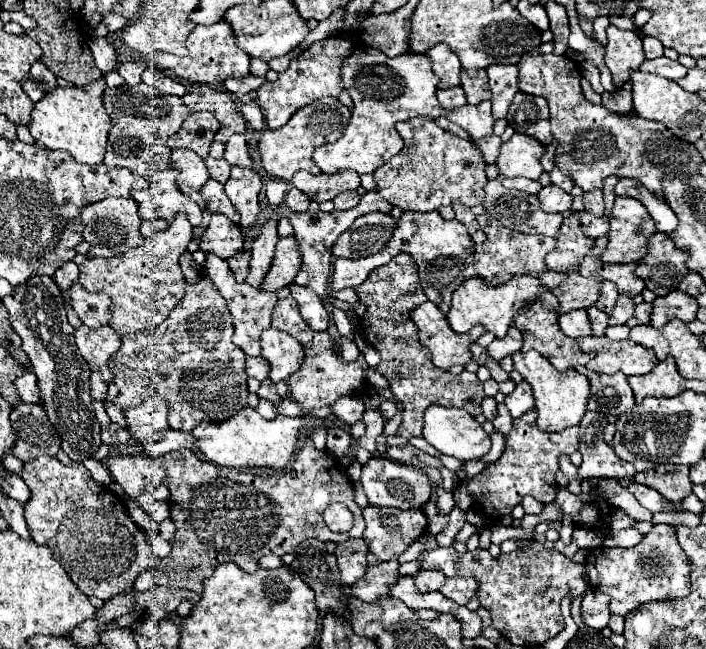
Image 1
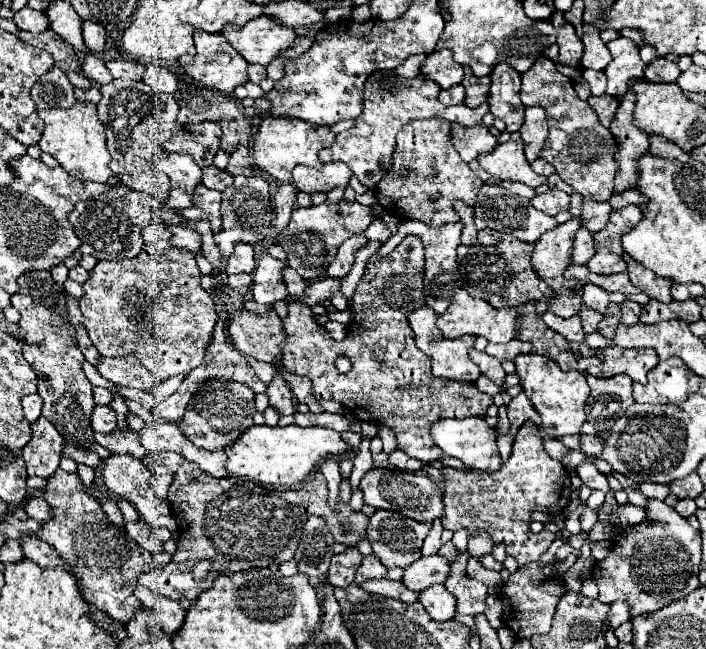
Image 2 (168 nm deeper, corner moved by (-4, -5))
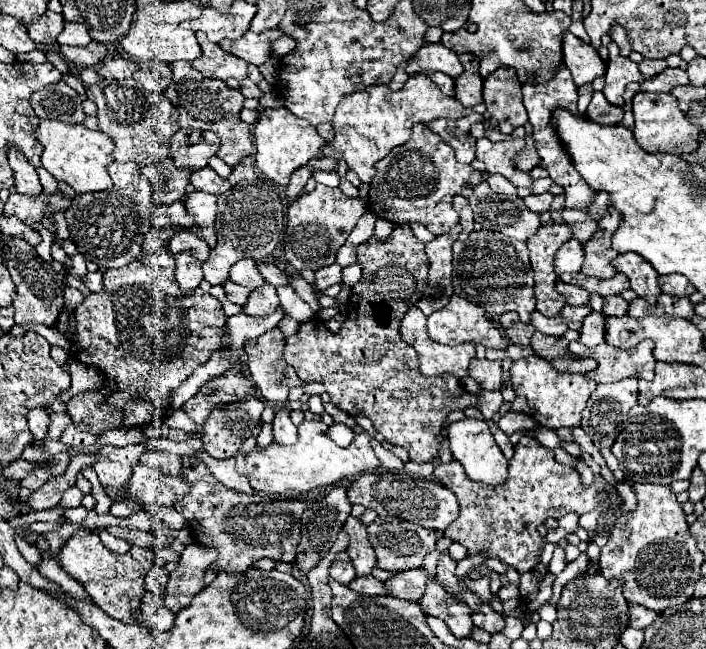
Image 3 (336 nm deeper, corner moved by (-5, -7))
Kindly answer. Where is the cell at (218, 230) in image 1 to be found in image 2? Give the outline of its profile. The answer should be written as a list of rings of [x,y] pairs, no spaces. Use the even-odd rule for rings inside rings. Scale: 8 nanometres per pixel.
[[[238,244],[234,256],[228,258],[226,274],[250,274],[256,268],[254,250],[250,244]]]

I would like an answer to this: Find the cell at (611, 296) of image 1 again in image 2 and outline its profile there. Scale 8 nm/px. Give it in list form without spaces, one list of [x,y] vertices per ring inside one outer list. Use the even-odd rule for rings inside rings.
[[[592,284],[582,286],[582,302],[584,302],[584,306],[590,306],[592,310],[598,310],[600,314],[604,314],[608,304],[610,304],[608,292],[604,292],[604,290],[600,290],[598,286],[592,286]]]

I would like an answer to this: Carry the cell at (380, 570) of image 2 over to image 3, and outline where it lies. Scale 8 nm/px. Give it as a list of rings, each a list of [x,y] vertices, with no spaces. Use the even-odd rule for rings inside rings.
[[[349,516],[345,522],[347,534],[349,534],[349,546],[347,546],[347,554],[355,566],[357,576],[369,576],[371,570],[377,566],[377,558],[375,558],[375,550],[367,540],[367,532],[365,532],[365,524],[361,524],[355,516]]]

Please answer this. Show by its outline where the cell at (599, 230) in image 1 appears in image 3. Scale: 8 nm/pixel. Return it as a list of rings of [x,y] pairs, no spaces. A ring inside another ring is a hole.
[[[571,238],[557,252],[557,258],[555,258],[555,270],[557,270],[557,274],[563,274],[563,272],[581,272],[583,258],[585,258],[583,244],[579,240]]]

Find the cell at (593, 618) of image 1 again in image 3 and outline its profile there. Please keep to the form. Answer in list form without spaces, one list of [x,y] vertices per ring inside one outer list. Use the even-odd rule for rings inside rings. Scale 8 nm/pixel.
[[[629,606],[629,626],[631,628],[645,628],[655,618],[657,614],[653,614],[653,610],[645,610],[643,606]]]

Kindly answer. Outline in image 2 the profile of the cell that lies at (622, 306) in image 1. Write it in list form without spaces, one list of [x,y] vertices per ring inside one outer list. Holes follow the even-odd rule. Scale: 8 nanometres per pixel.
[[[610,304],[608,310],[604,312],[604,318],[600,320],[600,328],[598,334],[604,338],[612,338],[616,326],[620,324],[620,306],[618,304]]]

